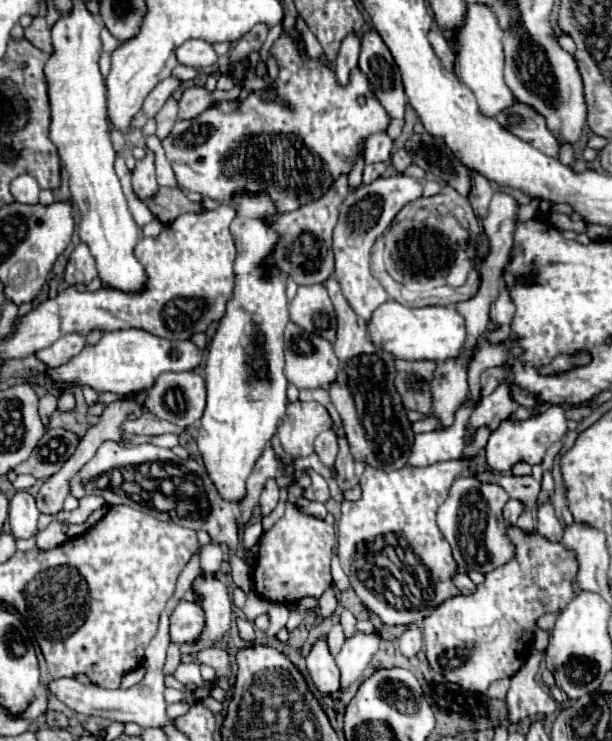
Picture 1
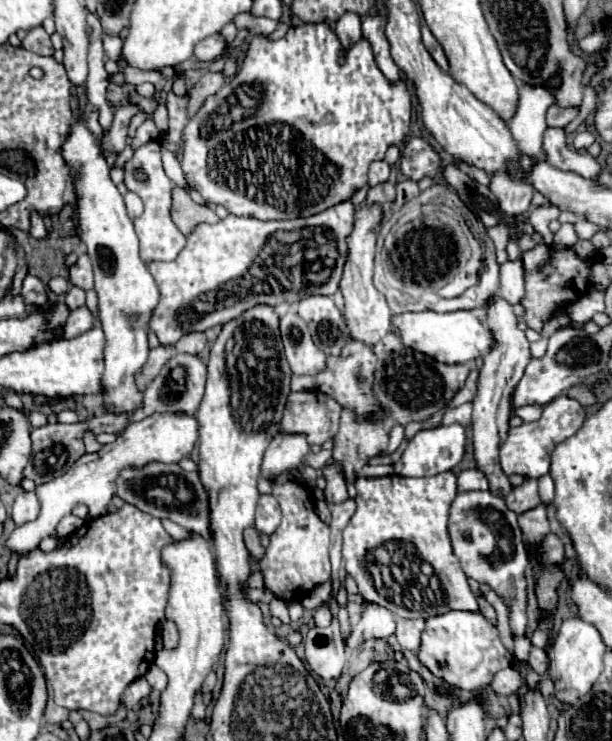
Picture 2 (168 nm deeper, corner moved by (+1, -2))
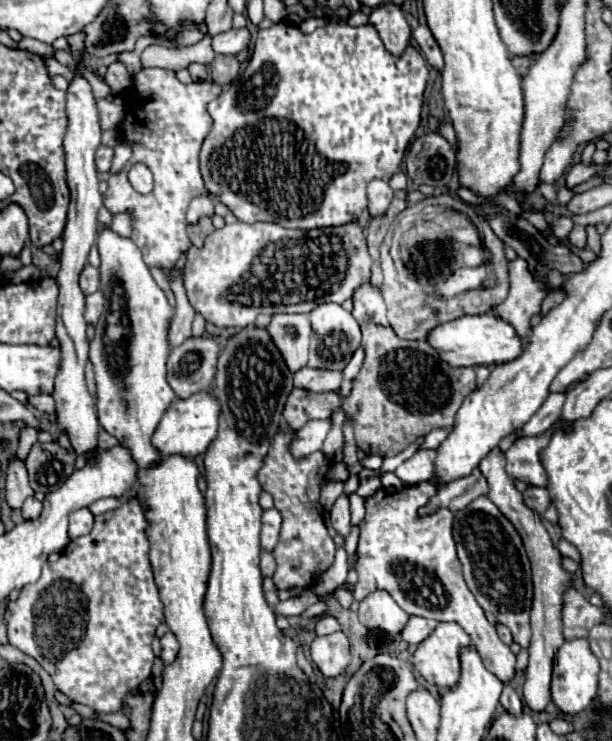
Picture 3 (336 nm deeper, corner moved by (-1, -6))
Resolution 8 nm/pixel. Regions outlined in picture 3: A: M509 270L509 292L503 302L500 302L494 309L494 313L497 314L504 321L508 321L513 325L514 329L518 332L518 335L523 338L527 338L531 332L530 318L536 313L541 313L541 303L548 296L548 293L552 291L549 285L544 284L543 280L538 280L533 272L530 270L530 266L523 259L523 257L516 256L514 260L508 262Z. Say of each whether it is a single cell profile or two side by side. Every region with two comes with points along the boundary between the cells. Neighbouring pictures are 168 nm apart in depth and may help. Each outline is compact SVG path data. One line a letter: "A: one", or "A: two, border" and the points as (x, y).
A: one

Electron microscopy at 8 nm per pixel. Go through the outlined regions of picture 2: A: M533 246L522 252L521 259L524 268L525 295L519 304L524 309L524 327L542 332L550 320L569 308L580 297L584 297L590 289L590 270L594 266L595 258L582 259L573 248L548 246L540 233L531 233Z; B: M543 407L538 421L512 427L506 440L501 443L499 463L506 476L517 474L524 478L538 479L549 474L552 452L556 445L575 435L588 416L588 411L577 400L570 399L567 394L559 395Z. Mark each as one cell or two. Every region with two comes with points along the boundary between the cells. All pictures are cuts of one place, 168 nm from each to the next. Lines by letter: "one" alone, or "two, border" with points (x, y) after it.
A: one
B: one

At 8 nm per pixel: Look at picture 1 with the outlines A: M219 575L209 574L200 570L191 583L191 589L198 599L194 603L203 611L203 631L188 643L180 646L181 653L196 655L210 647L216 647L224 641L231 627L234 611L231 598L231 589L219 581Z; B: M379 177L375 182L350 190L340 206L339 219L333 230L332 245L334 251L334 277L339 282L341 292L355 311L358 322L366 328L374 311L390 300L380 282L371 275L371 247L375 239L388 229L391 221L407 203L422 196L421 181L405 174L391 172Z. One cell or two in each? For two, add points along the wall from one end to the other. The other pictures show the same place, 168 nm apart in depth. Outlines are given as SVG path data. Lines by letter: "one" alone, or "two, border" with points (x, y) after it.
A: one
B: one

